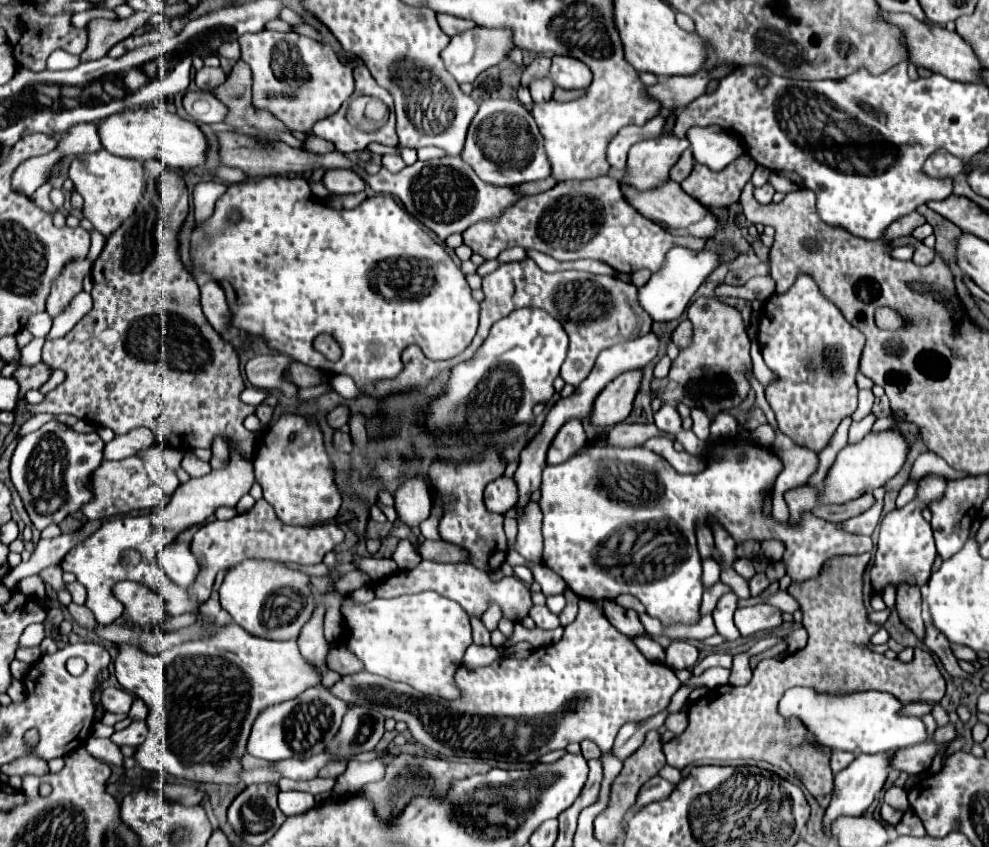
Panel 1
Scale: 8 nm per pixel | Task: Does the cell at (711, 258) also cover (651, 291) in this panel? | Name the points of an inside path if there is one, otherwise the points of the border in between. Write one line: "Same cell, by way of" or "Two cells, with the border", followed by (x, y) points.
Same cell, by way of (681, 270)

